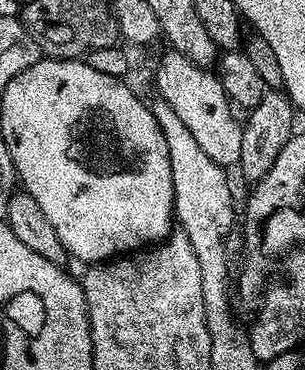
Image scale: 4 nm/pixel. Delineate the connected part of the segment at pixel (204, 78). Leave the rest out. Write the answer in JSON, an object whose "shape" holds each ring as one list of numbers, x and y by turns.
{"shape":[[170,48,157,65,157,91,156,94,170,105,175,115,183,119,187,131,195,135,199,147,203,147,203,151,211,155,215,163,232,167,240,162,243,151,242,122,239,117,237,121,238,114,223,91,216,72,210,71,206,66,197,65,187,59,187,55]]}

